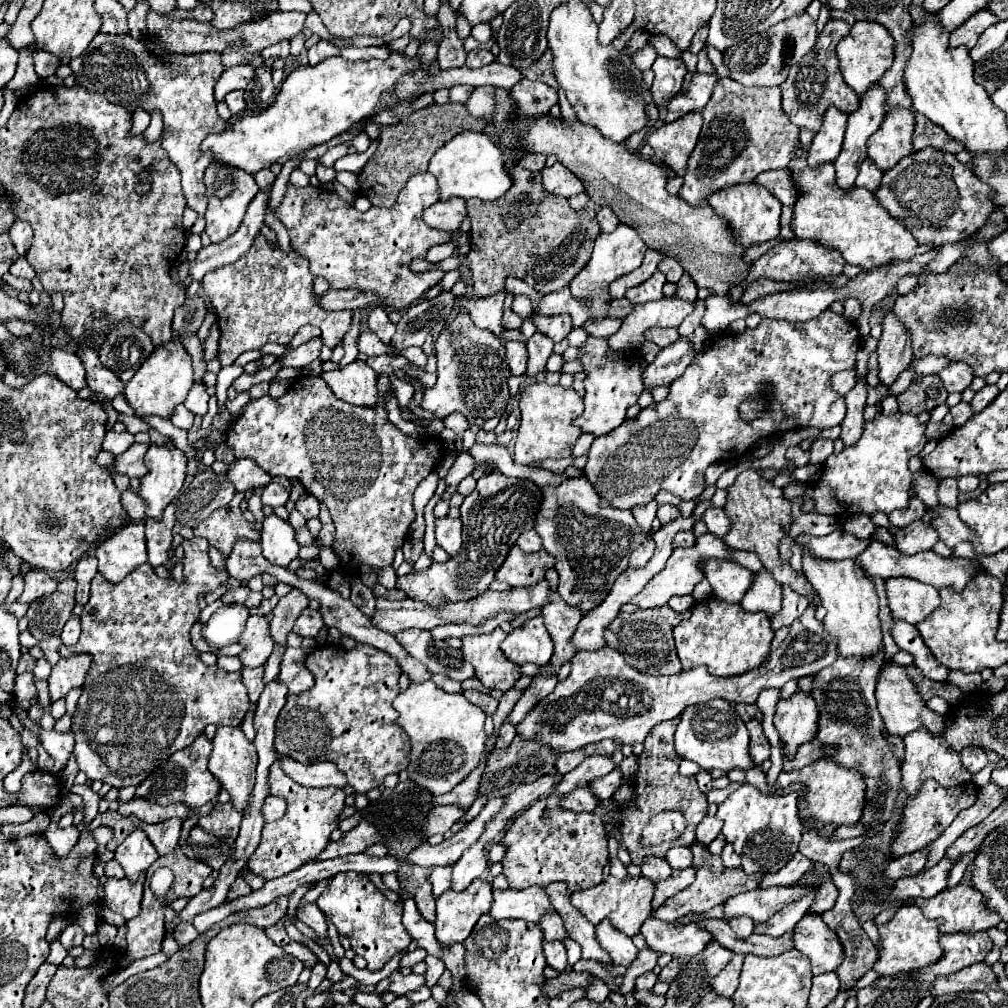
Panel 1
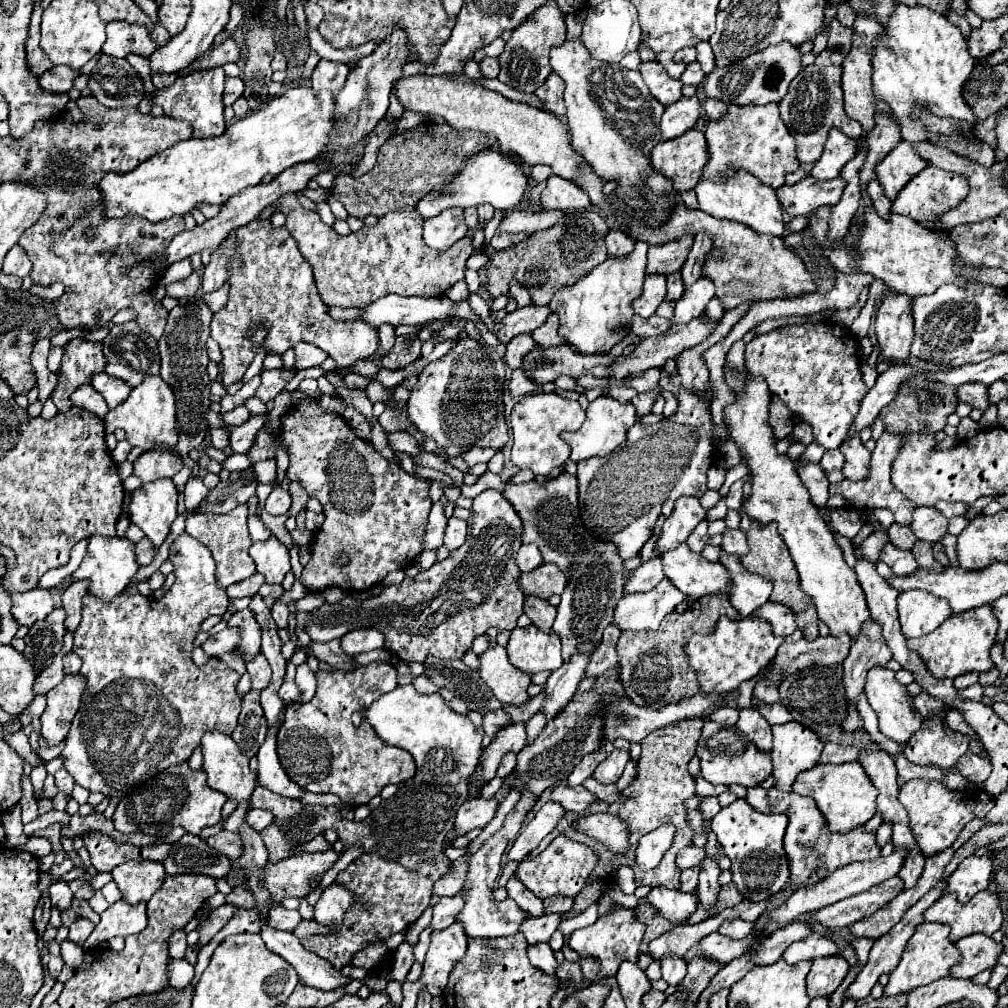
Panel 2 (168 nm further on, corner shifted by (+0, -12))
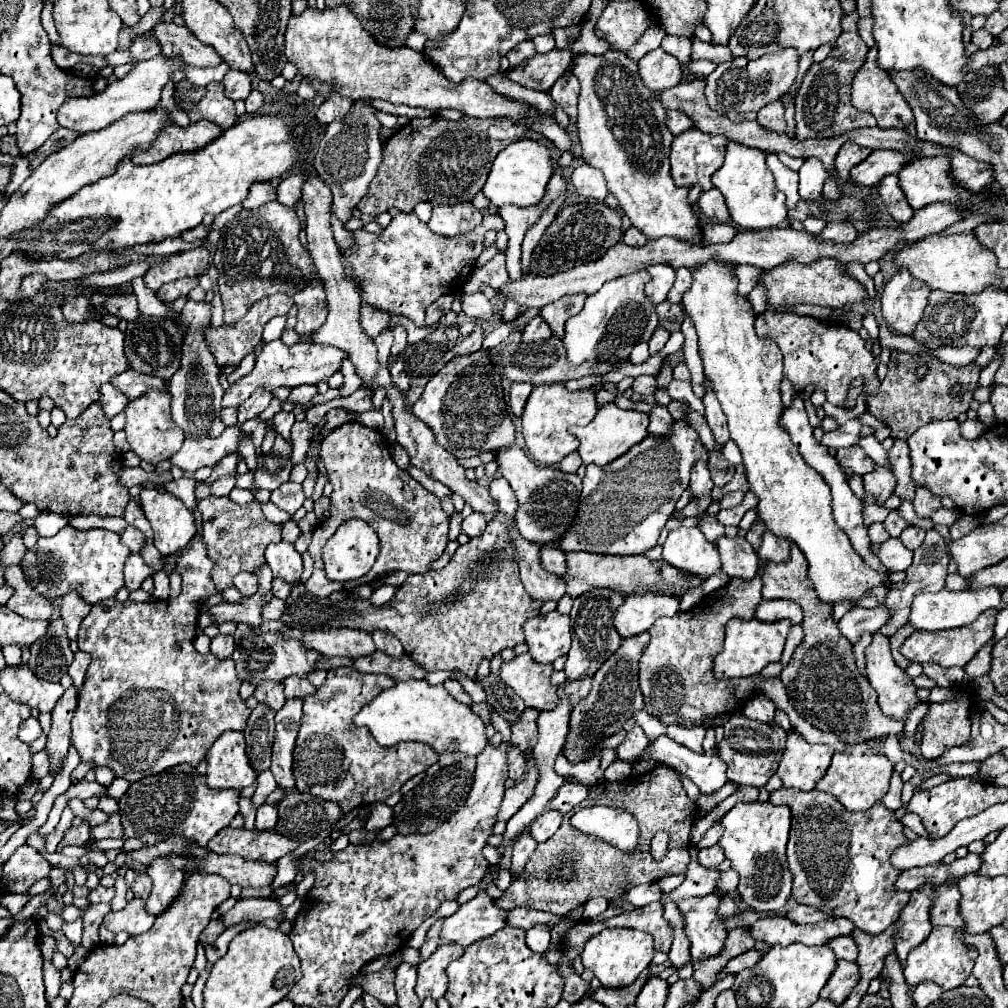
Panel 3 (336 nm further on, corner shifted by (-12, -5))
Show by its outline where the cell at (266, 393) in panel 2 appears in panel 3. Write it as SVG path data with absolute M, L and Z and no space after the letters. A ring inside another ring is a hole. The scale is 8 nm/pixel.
M261 388L261 390L255 390L255 392L239 406L239 412L237 412L239 424L243 424L243 422L247 422L247 420L251 420L251 418L255 418L255 416L259 416L259 414L269 406L271 400L273 400L271 392L265 392L263 388Z

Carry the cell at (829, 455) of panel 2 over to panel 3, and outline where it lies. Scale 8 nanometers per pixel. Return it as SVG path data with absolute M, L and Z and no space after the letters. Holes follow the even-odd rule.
M851 446L851 448L843 448L843 450L837 450L837 456L839 464L851 468L855 474L863 476L863 474L869 474L871 470L875 470L875 462L863 452L861 446Z

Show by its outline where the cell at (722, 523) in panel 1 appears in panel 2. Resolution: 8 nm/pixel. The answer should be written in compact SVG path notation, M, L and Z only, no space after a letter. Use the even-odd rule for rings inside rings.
M725 529L721 549L727 553L735 553L735 555L745 555L749 551L747 539L743 533L739 533L739 529Z

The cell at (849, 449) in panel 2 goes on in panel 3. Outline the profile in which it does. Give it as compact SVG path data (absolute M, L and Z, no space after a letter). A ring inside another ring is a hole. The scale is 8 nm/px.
M875 466L875 472L865 474L863 482L865 482L865 492L877 500L877 506L883 506L883 502L893 496L895 476L889 468Z

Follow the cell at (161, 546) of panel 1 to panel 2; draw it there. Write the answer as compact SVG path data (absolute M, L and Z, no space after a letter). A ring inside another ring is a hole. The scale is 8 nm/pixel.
M143 537L143 539L135 545L135 553L137 553L137 563L139 563L139 565L151 565L151 561L155 559L157 547L151 545L151 541L147 541L147 537Z

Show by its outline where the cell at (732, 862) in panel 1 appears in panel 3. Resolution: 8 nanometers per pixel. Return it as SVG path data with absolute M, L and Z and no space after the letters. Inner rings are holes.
M690 847L689 852L691 862L685 874L685 880L683 880L683 884L681 884L679 888L675 888L675 890L669 894L669 898L671 898L673 902L679 902L679 900L689 898L689 896L703 896L703 894L715 892L715 882L717 882L717 878L719 878L719 870L701 866L697 860L697 848Z

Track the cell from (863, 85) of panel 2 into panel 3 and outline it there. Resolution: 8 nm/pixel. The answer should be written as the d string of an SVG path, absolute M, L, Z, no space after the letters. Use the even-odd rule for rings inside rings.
M871 48L869 50L863 68L853 78L851 104L857 110L863 110L863 112L873 114L879 128L901 128L901 126L913 122L913 110L909 108L909 104L905 102L905 98L899 94L899 90L893 84L893 80L889 78L889 74L883 68L879 68L879 64L877 64L877 48Z

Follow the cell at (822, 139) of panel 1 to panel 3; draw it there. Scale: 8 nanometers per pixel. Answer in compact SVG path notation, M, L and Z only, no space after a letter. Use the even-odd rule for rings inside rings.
M845 142L845 146L839 150L839 154L835 158L835 170L837 170L837 176L841 178L841 182L851 182L851 168L857 166L859 162L863 162L869 154L871 154L871 150L857 146L855 142Z

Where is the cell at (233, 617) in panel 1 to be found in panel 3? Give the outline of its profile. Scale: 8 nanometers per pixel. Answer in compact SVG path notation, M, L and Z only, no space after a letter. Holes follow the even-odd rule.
M219 634L211 640L211 654L219 660L225 660L233 654L235 646L233 646L233 636L225 636L225 634Z

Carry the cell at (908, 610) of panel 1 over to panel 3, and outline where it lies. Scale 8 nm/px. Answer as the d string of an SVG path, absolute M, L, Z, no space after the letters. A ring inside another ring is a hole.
M983 588L979 592L975 590L963 590L963 592L951 592L951 590L939 590L935 594L931 592L919 592L911 604L911 614L909 614L909 624L915 630L949 630L949 628L959 628L959 626L967 626L971 622L977 620L977 616L987 610L987 608L995 608L1001 610L1005 608L1005 604L1001 602L1001 590L999 588Z

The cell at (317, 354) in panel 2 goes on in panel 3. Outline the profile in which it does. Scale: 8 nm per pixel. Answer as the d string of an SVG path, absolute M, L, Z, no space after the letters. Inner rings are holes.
M279 339L267 342L255 360L253 372L249 372L247 376L241 376L237 382L233 382L225 390L223 408L239 406L255 392L255 388L265 388L265 390L273 390L277 386L293 388L299 384L317 384L319 380L329 380L329 376L333 376L341 368L341 362L345 358L347 358L347 354L343 354L343 350L339 350L335 346L327 346L327 344L297 342L295 346L285 346Z

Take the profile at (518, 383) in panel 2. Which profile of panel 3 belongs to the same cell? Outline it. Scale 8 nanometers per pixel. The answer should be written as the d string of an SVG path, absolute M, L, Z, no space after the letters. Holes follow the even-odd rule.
M513 384L513 386L511 386L509 404L511 404L511 410L513 410L515 418L519 418L519 420L521 420L521 416L523 416L523 406L525 406L531 390L533 390L531 384Z

